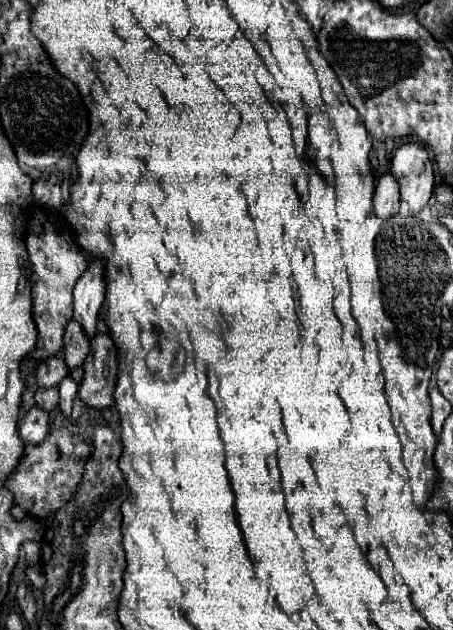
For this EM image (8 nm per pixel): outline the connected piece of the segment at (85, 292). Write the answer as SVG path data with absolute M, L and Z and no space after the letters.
M89 262L85 274L73 288L73 320L77 320L89 338L95 336L97 316L103 304L105 288L101 288L101 264Z

